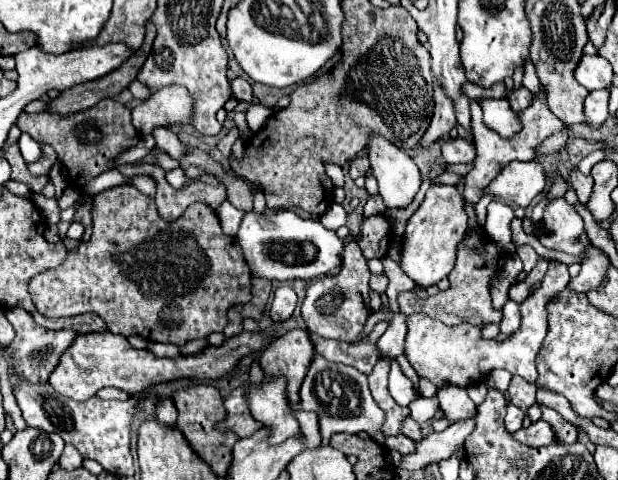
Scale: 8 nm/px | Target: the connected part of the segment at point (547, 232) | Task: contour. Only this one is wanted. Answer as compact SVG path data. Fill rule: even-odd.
M563 198L551 200L547 204L543 222L537 228L537 238L543 246L573 256L581 254L589 244L583 228L583 218L577 214L575 206L571 206Z

